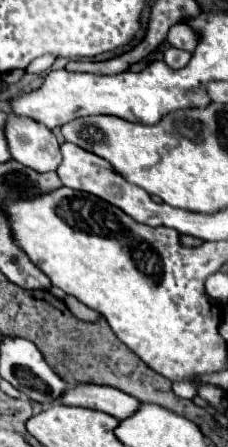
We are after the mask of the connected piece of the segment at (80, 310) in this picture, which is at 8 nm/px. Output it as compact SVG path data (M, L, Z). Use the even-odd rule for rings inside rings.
M71 295L66 296L65 304L69 307L69 311L71 311L77 319L81 319L81 321L93 321L93 323L95 323L95 321L99 321L99 317L101 317L97 311L85 307L83 303L79 303L79 301Z

